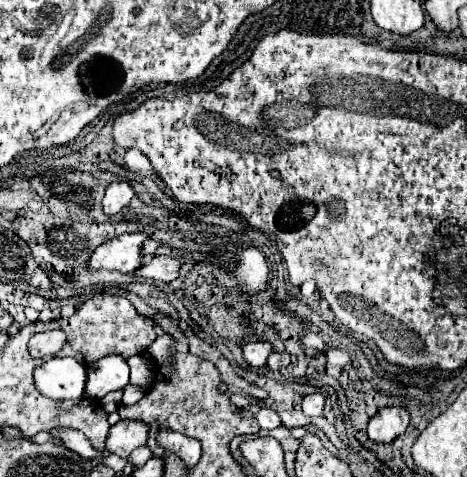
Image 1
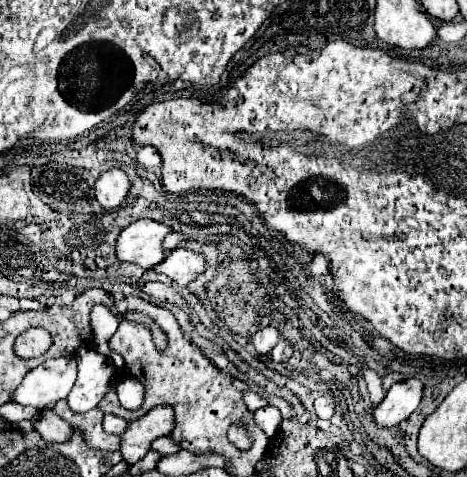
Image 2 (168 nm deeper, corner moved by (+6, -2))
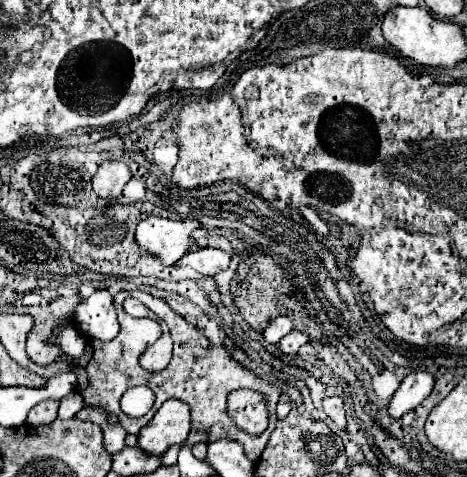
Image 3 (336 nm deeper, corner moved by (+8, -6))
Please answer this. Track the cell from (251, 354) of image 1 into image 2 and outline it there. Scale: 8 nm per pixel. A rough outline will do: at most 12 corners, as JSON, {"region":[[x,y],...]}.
{"region":[[264,327],[252,335],[258,355],[268,355],[280,335],[274,327]]}

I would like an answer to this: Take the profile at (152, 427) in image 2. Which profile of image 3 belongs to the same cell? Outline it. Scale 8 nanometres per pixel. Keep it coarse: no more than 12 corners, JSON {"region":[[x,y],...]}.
{"region":[[170,399],[140,429],[138,447],[162,455],[186,441],[190,407]]}

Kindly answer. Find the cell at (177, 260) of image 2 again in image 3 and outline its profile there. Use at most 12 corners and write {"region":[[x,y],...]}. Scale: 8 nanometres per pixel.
{"region":[[202,247],[186,253],[176,265],[204,275],[226,271],[230,255]]}

